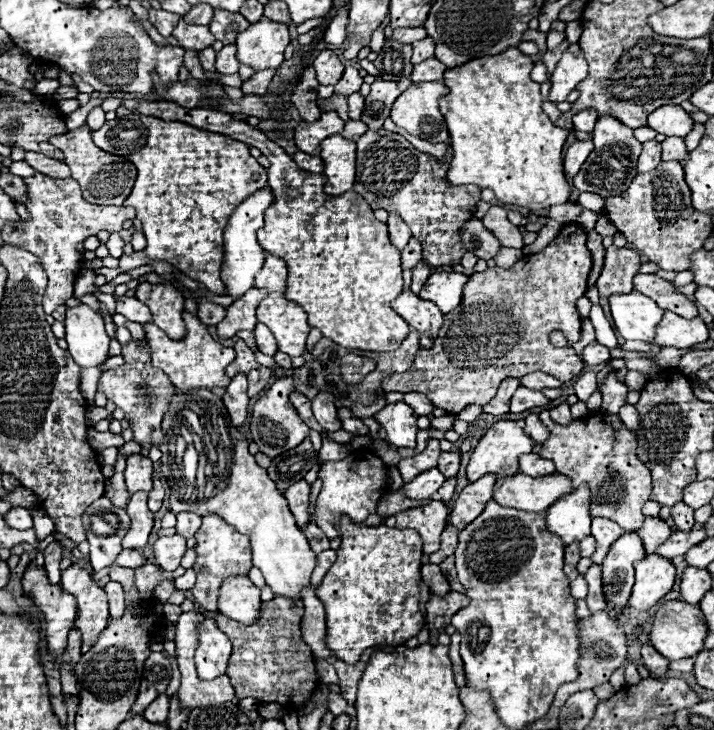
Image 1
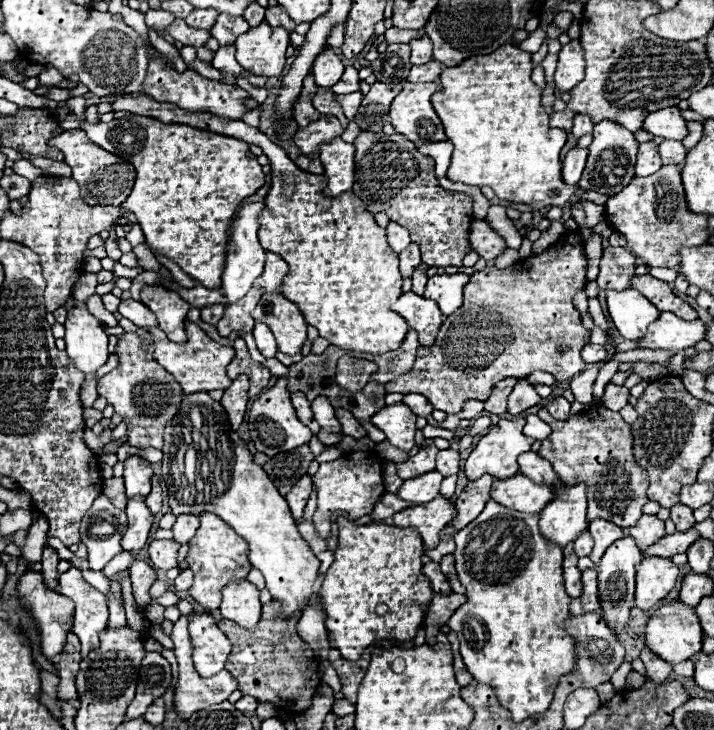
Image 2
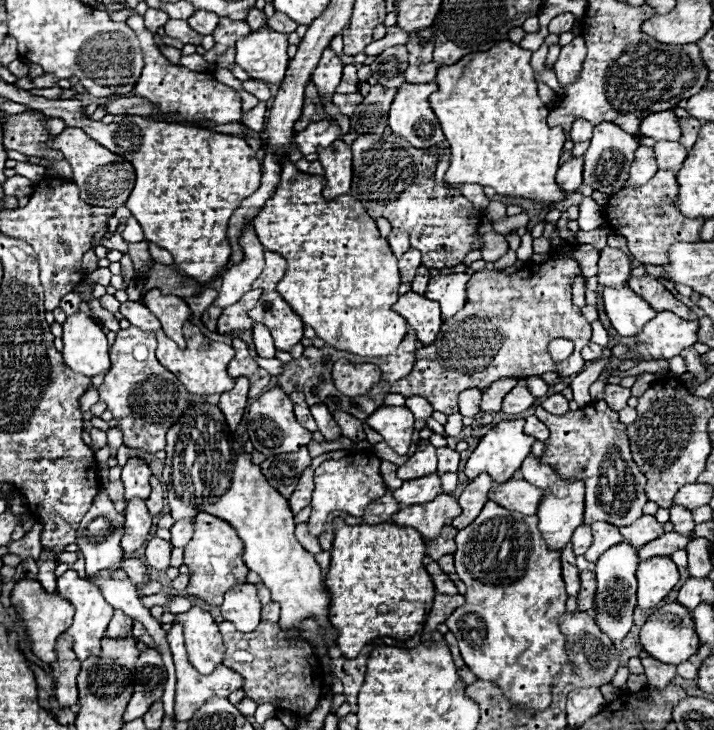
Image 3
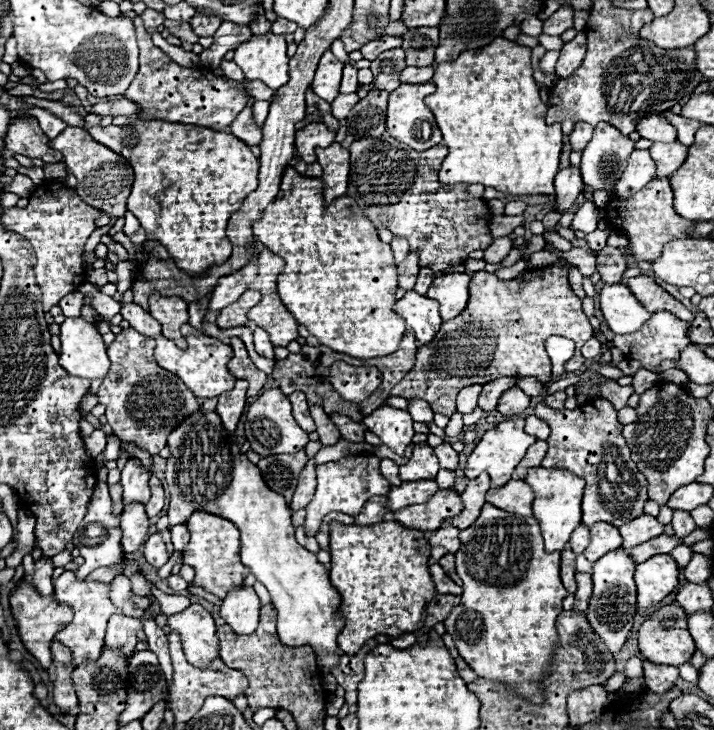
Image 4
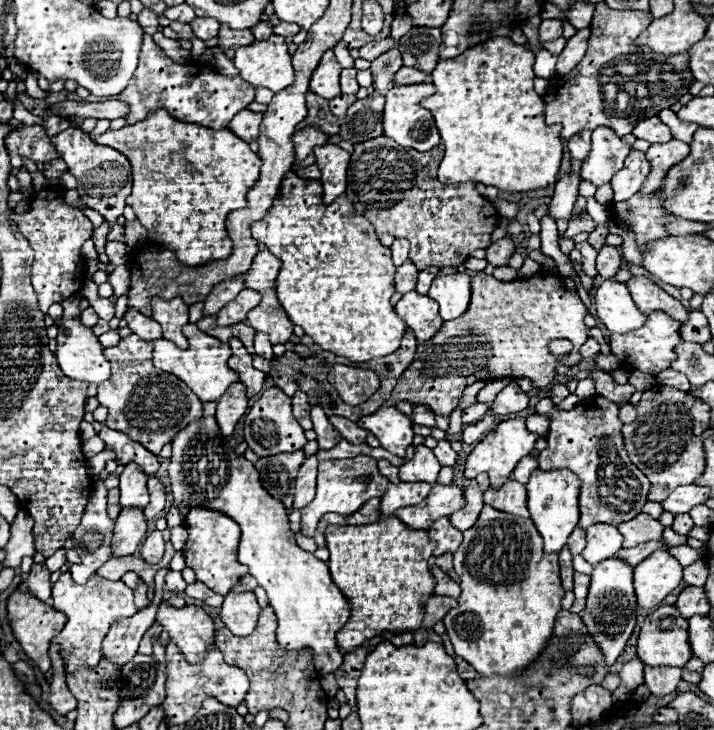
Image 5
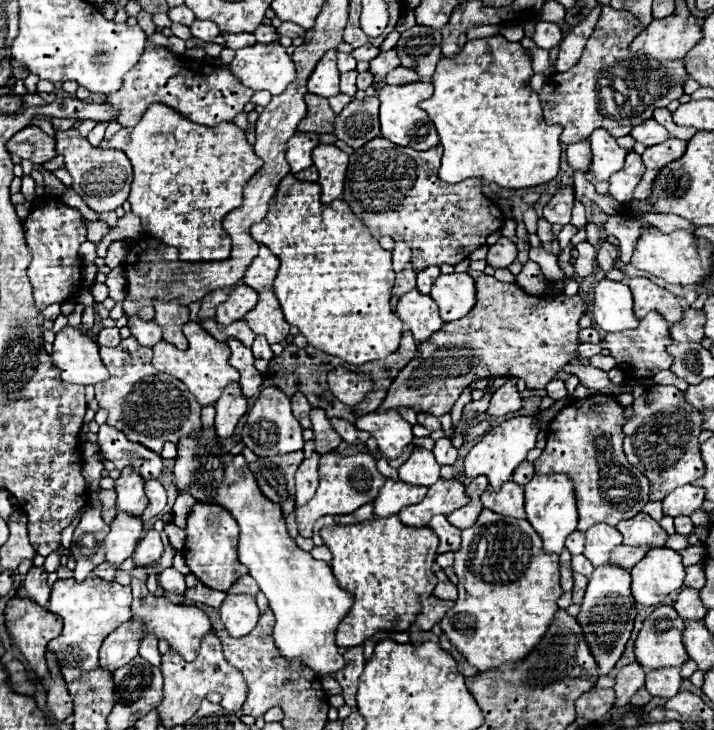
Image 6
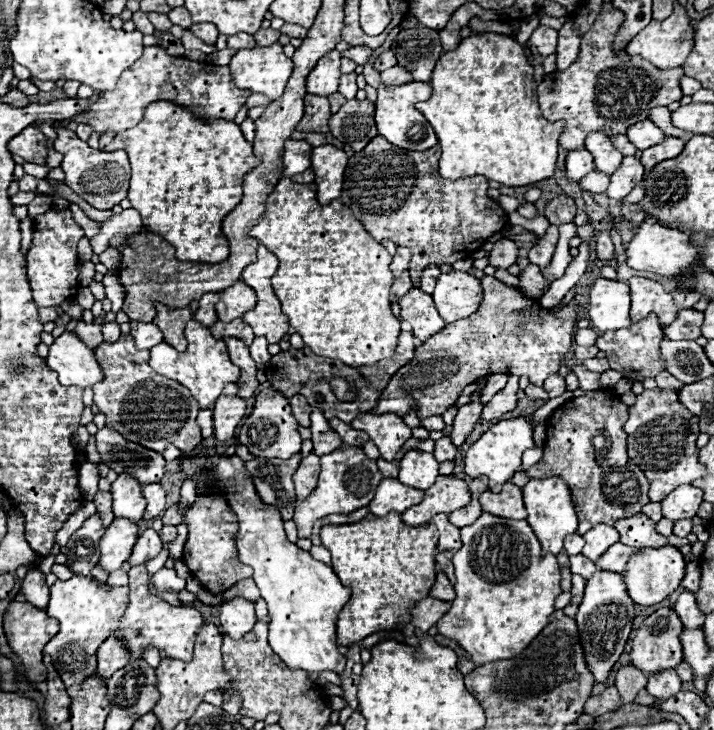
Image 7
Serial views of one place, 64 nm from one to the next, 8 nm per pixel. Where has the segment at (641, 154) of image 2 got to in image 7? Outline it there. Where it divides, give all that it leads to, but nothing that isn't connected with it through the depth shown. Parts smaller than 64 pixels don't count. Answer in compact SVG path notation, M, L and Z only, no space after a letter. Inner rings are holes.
M626 156L622 166L610 176L610 186L606 194L614 200L622 200L630 194L630 190L644 178L644 166L636 156Z

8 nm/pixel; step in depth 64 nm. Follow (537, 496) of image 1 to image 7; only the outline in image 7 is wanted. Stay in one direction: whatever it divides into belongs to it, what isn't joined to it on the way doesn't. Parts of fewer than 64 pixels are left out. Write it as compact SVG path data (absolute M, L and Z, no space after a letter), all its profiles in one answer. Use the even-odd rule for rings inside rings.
M510 482L502 486L502 492L490 494L488 490L480 496L480 504L484 512L490 512L500 518L514 518L514 520L524 520L526 510L522 502L522 490Z

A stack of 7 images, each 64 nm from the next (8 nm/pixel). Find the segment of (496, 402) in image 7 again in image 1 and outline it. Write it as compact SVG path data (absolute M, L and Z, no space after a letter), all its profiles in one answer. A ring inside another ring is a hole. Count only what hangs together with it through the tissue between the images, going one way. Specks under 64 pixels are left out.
M520 386L514 396L512 396L512 402L510 402L510 412L514 414L520 414L520 412L526 412L530 408L544 408L548 406L548 398L542 394L542 392L536 392L536 390L528 390L524 386Z

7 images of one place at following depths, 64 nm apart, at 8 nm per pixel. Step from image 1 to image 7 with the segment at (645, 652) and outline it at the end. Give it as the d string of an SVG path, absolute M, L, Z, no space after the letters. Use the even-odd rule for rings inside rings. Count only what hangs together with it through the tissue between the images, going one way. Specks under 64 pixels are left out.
M670 668L670 670L662 670L662 672L656 672L656 674L650 674L646 690L656 698L666 700L666 698L670 698L670 696L680 692L680 684L682 682L680 682L676 670Z

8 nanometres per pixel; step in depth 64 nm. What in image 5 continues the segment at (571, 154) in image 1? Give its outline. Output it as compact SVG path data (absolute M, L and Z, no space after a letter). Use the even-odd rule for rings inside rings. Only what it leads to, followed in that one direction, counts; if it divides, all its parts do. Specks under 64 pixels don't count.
M564 174L562 178L558 178L548 214L554 216L556 220L560 220L560 218L570 220L574 202L578 198L578 188L580 188L580 178L576 174Z

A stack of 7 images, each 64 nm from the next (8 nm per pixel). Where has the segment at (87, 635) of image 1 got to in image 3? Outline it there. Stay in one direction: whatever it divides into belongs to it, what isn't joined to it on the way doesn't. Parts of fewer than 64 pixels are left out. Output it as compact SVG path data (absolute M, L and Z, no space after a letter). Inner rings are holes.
M68 570L58 578L58 594L66 600L70 600L76 606L76 614L74 614L74 622L72 626L64 632L64 636L72 636L74 638L74 652L78 654L78 660L86 660L90 654L98 654L100 652L100 640L108 628L108 622L114 614L114 608L104 600L102 592L90 584L88 580L80 578L76 570Z

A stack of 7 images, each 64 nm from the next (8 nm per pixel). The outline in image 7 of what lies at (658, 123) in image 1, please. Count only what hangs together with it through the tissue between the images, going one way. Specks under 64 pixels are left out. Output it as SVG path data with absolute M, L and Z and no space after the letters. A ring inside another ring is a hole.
M650 120L630 126L626 136L630 138L630 142L638 150L646 150L650 146L656 146L658 142L662 142L666 138L666 134L662 134L662 130L658 130L658 126L654 126L654 122L650 122Z

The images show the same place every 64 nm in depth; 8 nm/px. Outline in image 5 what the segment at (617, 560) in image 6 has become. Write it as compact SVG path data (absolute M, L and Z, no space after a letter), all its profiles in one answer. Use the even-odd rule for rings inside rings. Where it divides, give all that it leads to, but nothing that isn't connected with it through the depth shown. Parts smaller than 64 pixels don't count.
M660 538L658 542L644 542L642 546L636 546L636 548L630 548L630 550L622 548L616 556L622 558L622 560L626 560L630 566L636 566L636 564L640 564L644 558L648 558L652 552L656 552L656 550L668 550L668 548L670 548L668 542L666 542L664 538Z

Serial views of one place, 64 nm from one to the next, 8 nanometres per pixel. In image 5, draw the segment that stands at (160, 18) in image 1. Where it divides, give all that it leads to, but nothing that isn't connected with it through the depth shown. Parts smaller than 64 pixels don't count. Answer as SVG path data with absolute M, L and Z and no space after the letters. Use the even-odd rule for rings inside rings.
M144 8L144 10L138 14L138 22L140 22L140 26L144 28L146 34L158 32L158 26L160 26L158 20L160 20L160 14L156 14L156 12L148 10L148 8Z

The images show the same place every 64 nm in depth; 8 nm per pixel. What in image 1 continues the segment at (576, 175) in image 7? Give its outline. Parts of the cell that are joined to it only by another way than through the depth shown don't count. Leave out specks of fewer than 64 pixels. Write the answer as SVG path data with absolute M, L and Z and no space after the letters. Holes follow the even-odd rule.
M596 110L578 112L578 114L572 118L572 122L574 122L574 128L576 128L578 132L592 132L592 128L594 128L596 120L598 120L598 114L596 114Z

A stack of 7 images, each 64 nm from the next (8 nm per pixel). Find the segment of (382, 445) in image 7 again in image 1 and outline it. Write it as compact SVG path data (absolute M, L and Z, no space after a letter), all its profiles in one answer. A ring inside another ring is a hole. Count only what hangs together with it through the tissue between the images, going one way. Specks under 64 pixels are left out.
M404 402L386 404L380 412L374 414L374 418L386 428L388 442L402 448L414 448L416 446L416 418L418 414Z

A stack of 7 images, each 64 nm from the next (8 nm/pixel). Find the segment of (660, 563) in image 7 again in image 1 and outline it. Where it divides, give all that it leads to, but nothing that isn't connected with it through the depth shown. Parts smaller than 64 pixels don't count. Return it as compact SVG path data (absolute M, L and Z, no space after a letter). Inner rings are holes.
M650 554L636 562L636 582L630 596L630 606L636 610L650 610L674 586L676 568L670 560Z

